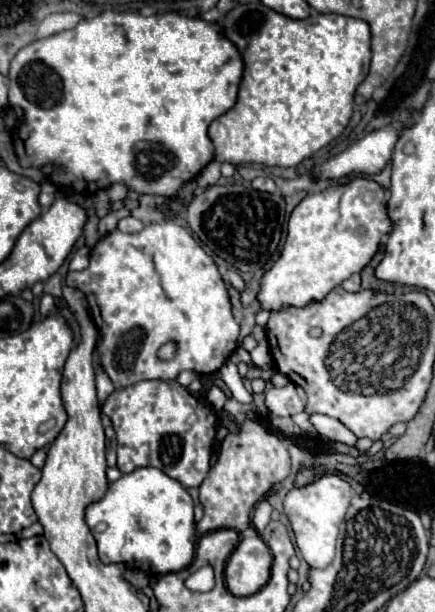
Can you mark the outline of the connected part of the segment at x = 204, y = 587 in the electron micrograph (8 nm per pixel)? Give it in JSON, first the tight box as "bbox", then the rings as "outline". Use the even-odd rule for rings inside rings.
{"bbox":[186,566,214,592],"outline":[[[208,566],[200,568],[198,572],[194,572],[186,580],[186,586],[192,588],[192,590],[198,590],[198,592],[208,592],[208,588],[212,588],[212,584],[214,584],[214,572]]]}

